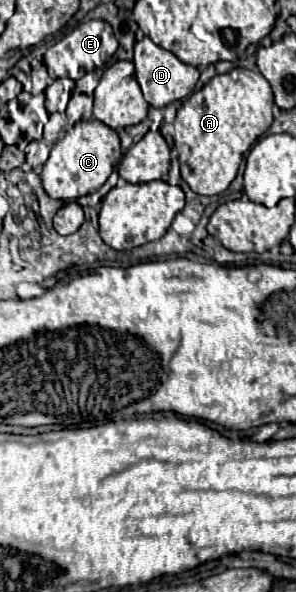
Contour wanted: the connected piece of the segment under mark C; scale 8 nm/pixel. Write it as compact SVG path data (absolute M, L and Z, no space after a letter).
M99 120L77 122L51 148L49 160L43 164L41 170L43 188L51 198L59 198L59 200L81 198L85 194L99 190L105 184L119 158L121 158L121 146L119 146L119 136L113 128L105 126Z

